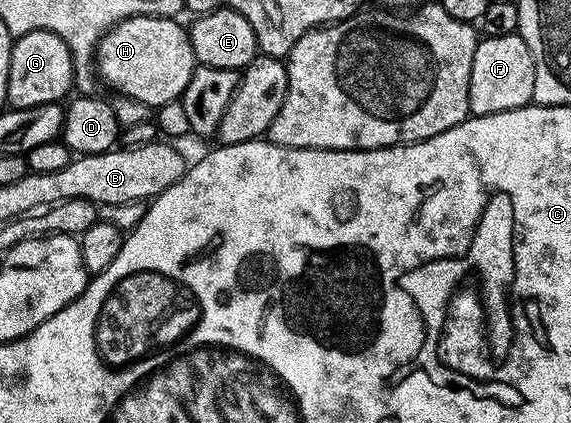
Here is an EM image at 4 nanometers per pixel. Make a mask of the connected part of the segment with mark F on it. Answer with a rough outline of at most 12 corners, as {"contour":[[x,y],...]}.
{"contour":[[518,33],[481,38],[473,116],[533,102],[536,62]]}

